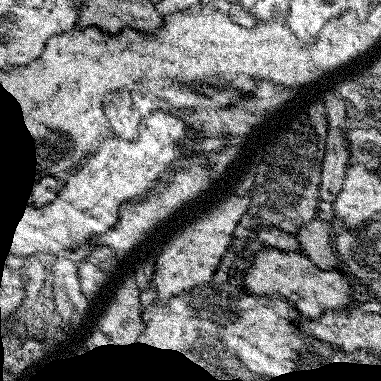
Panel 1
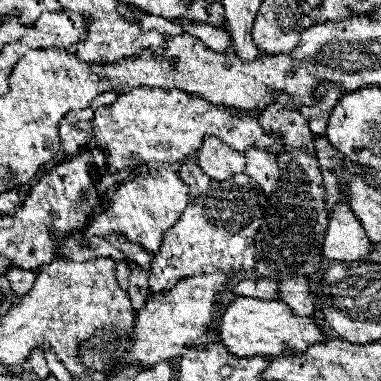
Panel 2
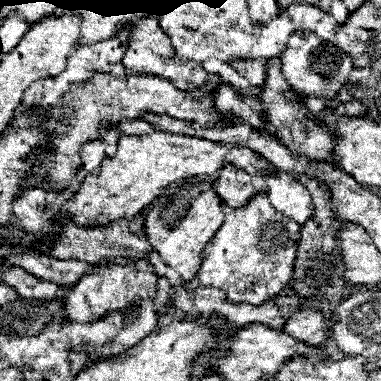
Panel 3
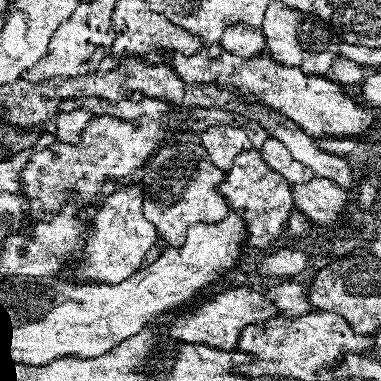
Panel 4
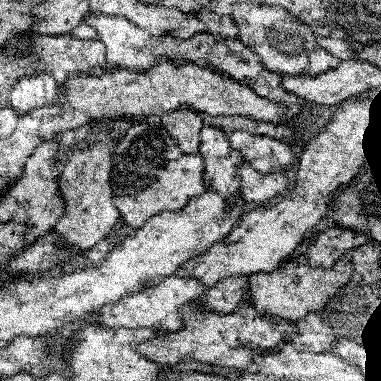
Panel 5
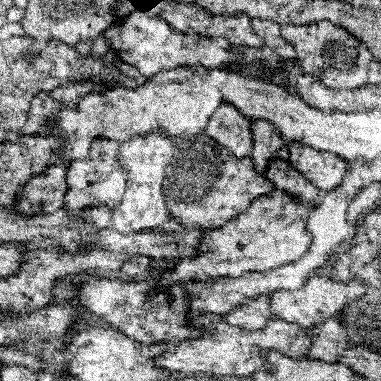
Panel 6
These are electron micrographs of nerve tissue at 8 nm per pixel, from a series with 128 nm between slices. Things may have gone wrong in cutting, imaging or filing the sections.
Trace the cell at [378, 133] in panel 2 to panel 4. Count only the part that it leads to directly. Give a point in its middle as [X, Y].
[321, 108]

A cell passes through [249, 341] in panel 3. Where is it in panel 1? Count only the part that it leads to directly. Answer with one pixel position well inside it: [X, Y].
[296, 277]

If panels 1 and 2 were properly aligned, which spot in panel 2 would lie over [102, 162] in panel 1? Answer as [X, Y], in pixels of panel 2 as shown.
[58, 180]

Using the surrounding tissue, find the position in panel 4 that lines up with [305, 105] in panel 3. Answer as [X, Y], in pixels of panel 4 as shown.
[284, 73]

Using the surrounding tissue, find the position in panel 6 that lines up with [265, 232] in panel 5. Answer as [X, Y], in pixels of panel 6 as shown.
[305, 245]

